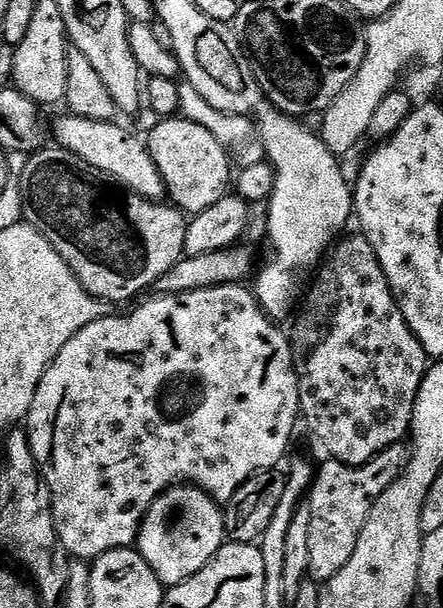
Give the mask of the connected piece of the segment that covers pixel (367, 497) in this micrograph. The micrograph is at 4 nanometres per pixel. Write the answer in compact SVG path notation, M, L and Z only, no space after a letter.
M402 442L386 447L360 467L350 467L328 458L327 464L316 470L309 492L309 506L312 517L309 520L309 565L307 574L314 582L323 585L343 568L345 561L357 545L357 537L363 522L369 517L372 502L403 470L409 451Z

